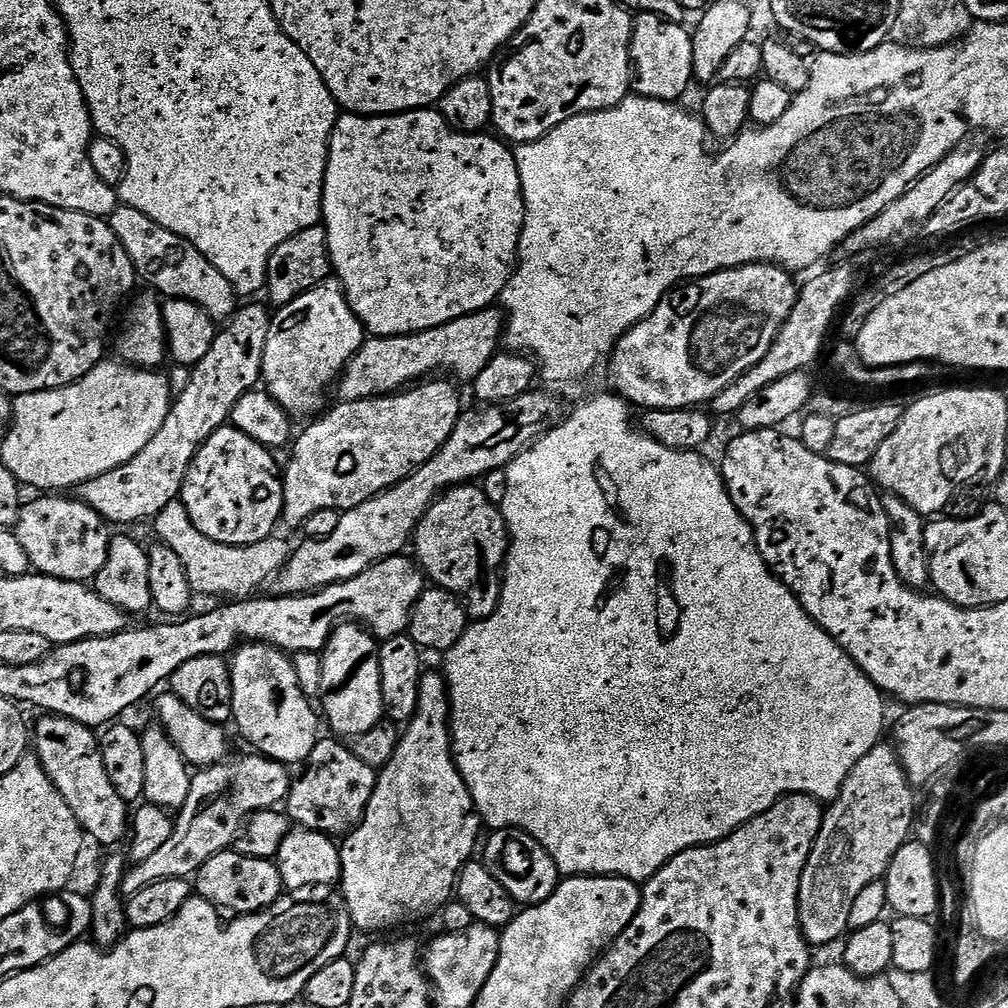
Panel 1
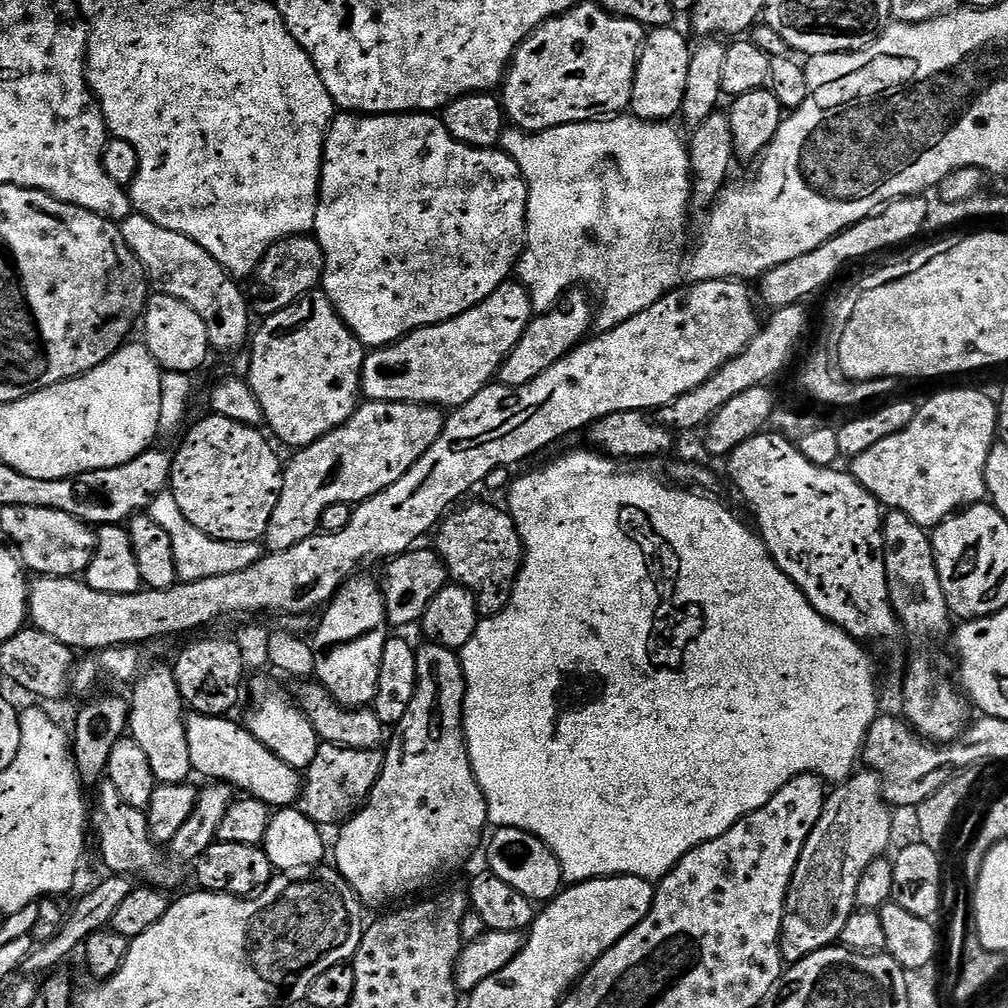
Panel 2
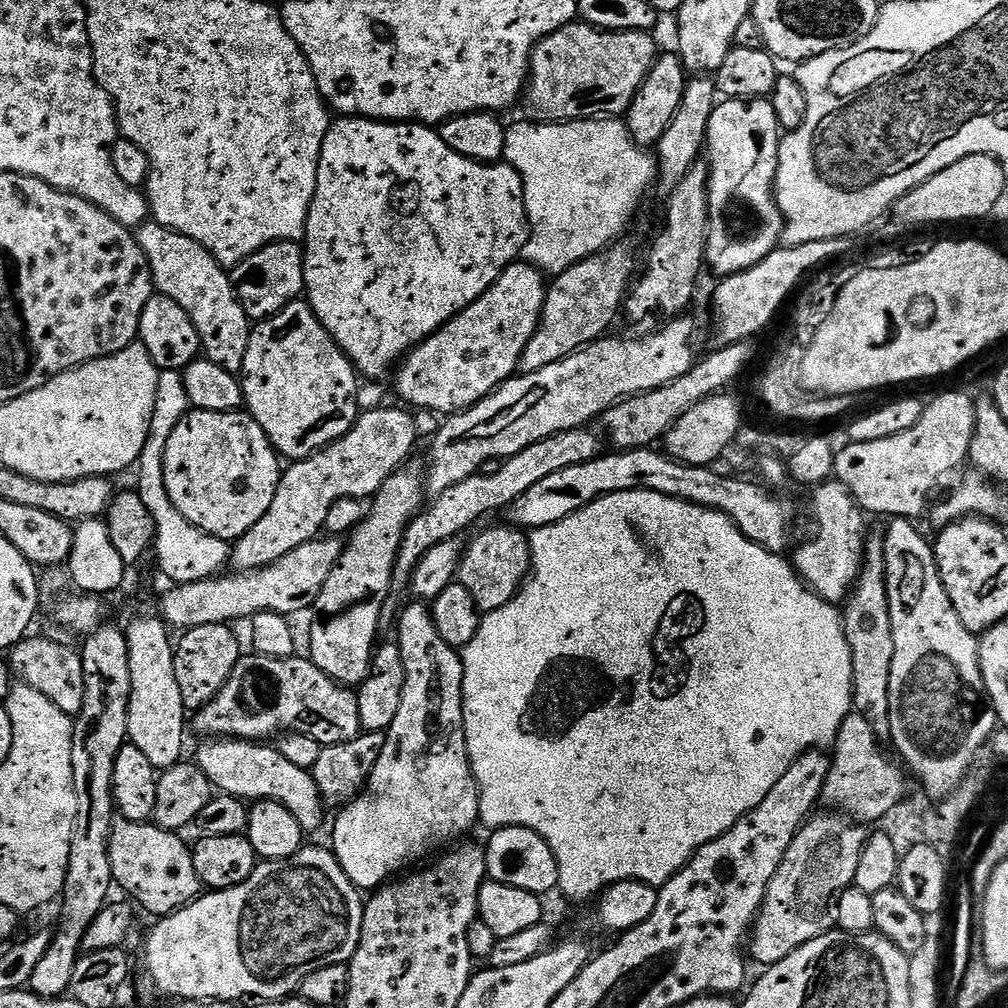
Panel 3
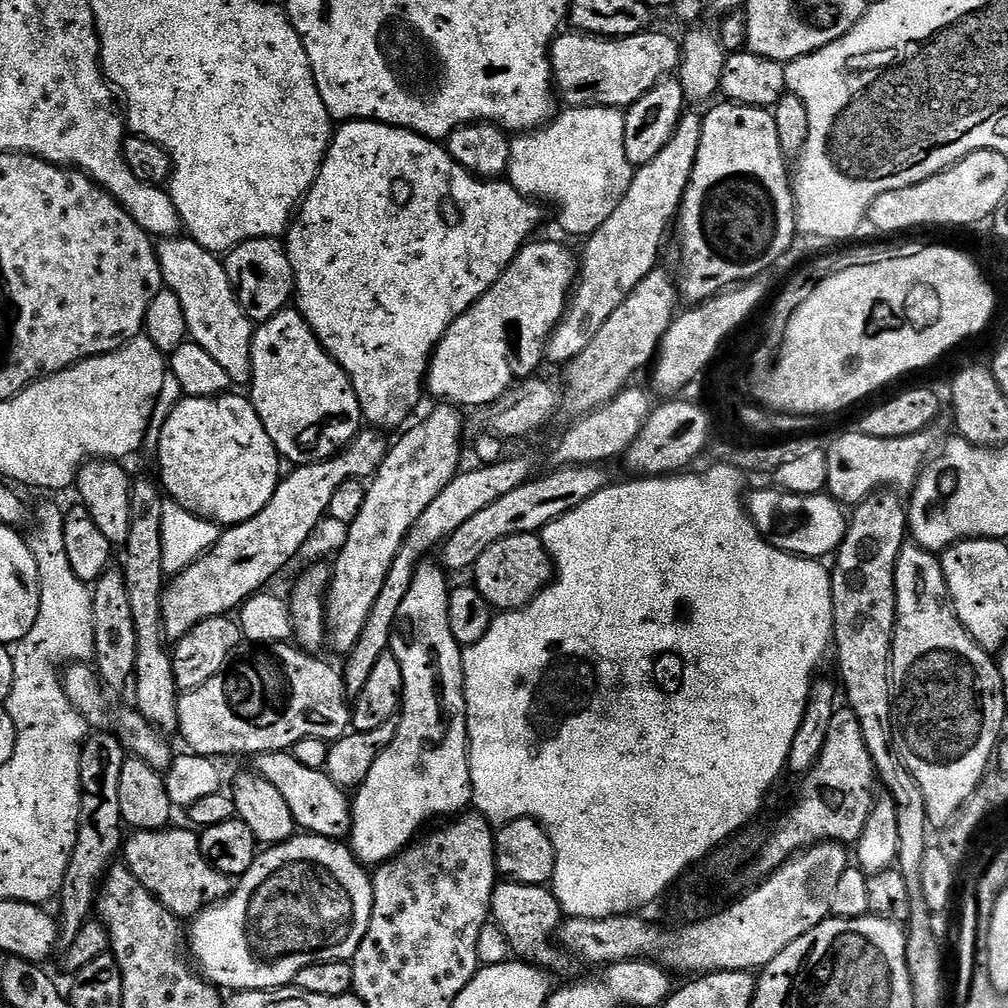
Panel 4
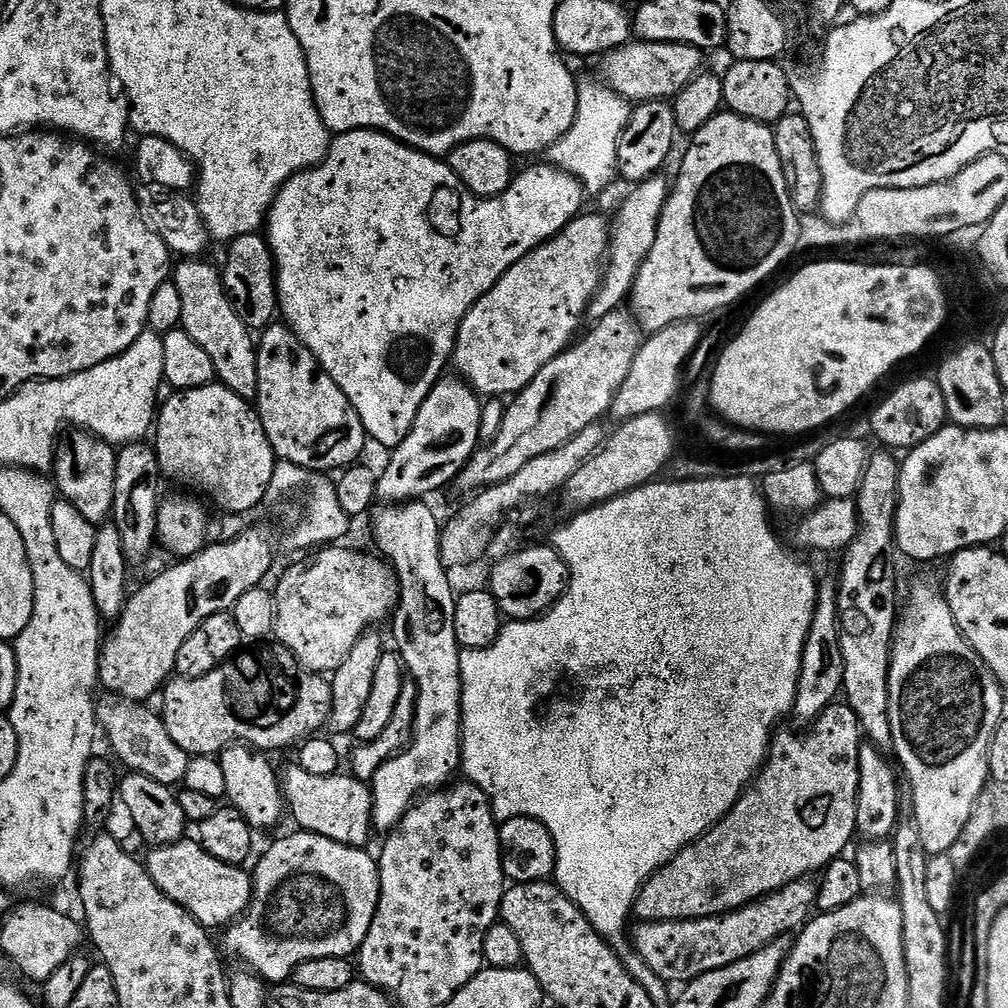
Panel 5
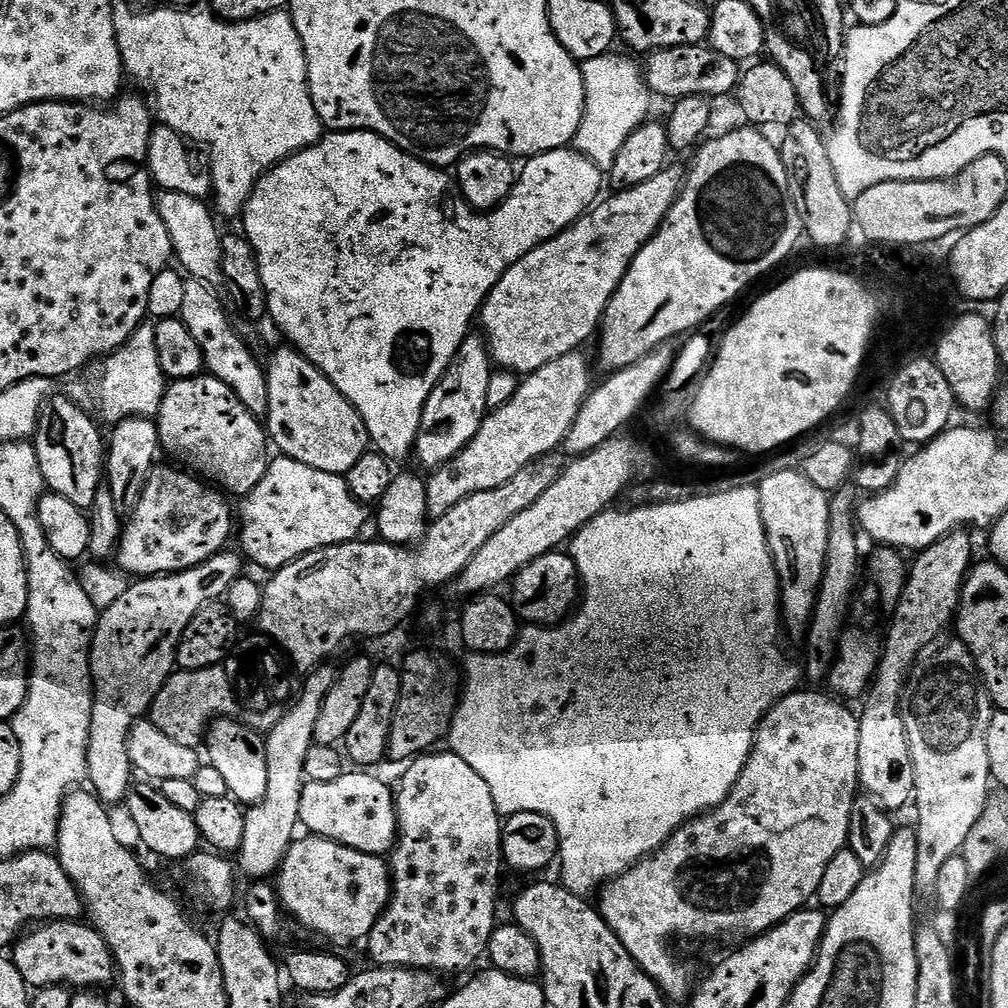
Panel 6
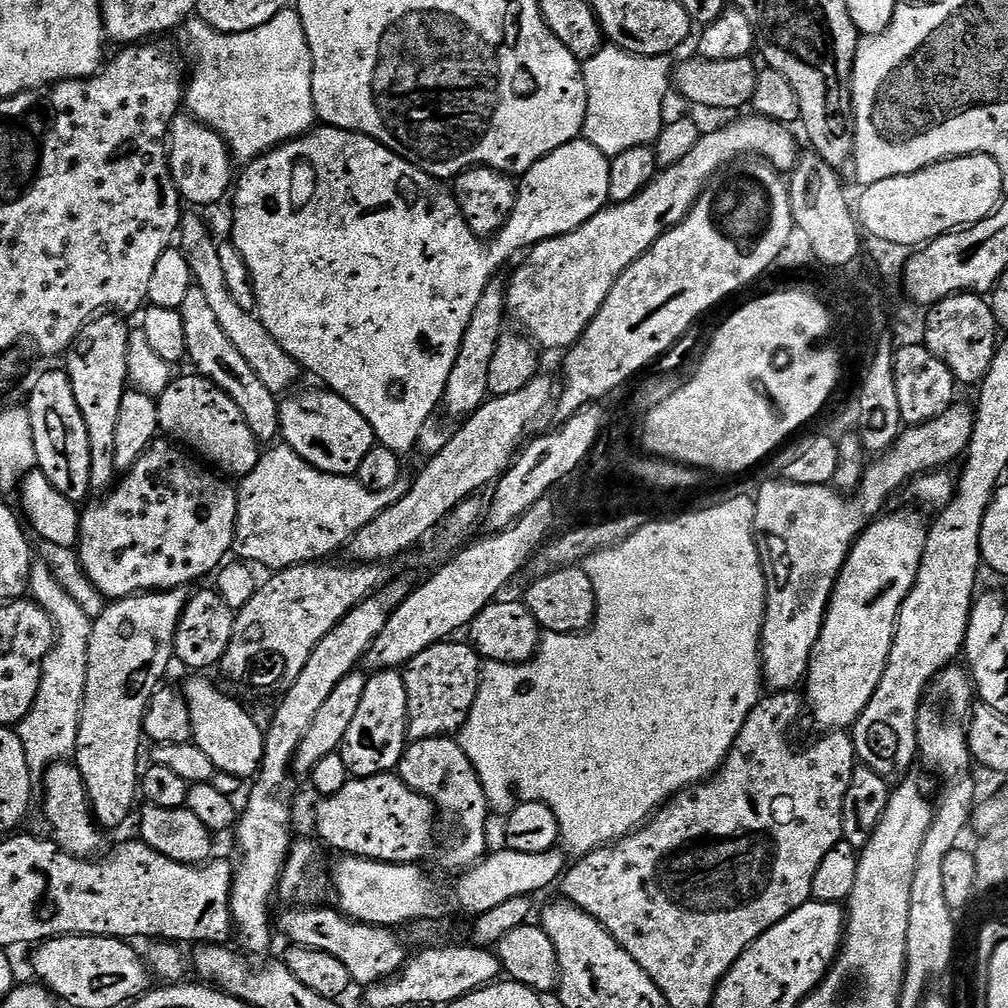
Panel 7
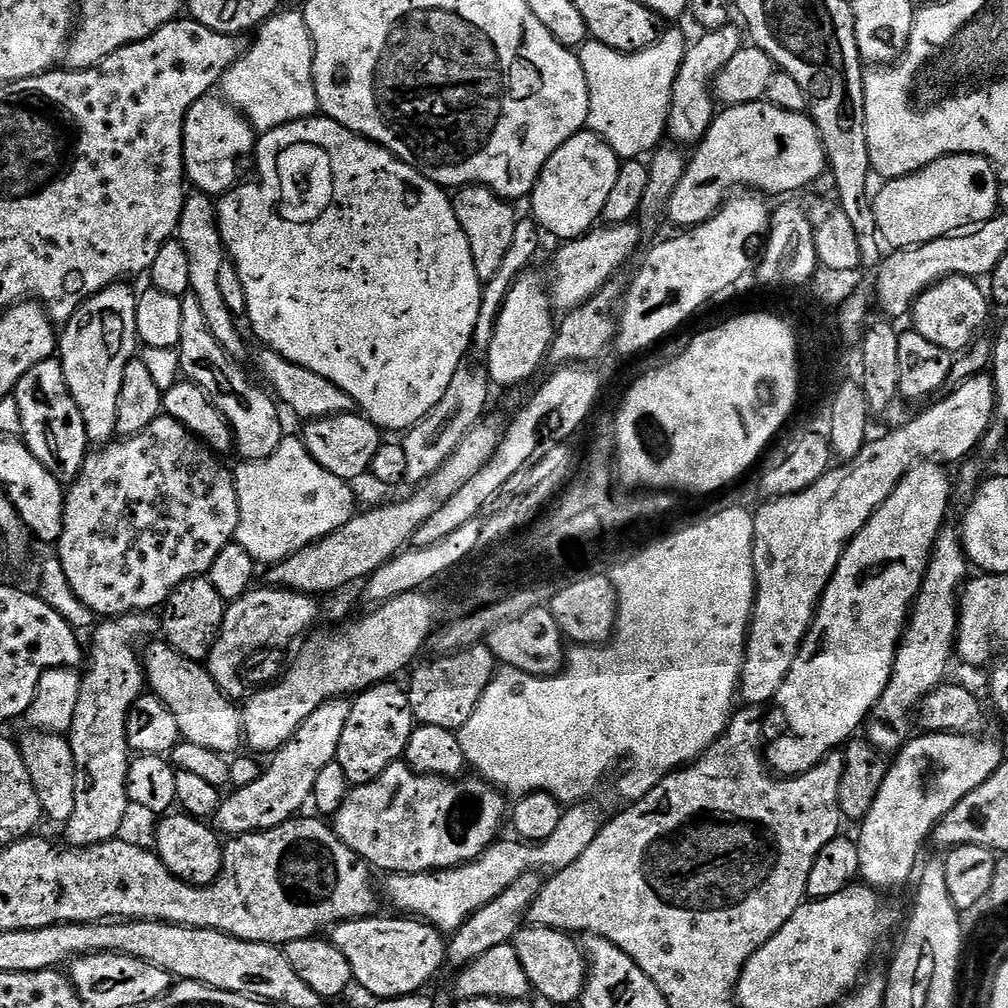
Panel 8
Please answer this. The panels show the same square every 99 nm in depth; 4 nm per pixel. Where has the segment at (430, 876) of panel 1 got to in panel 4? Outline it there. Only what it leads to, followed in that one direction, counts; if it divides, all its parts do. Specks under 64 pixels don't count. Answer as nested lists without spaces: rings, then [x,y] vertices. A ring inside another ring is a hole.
[[[421,562],[416,567],[414,580],[392,627],[390,651],[402,666],[404,699],[396,720],[394,742],[370,766],[366,782],[355,789],[351,797],[352,821],[350,847],[357,860],[365,866],[379,866],[404,851],[417,839],[420,827],[435,816],[452,818],[472,804],[472,783],[468,761],[468,715],[464,697],[464,654],[462,646],[450,634],[448,614],[449,577],[439,563]]]

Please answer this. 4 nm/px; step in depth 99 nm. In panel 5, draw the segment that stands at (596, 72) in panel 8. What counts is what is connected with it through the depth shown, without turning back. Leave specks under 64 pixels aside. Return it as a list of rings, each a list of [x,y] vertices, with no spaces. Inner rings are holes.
[[[596,80],[579,81],[578,110],[574,118],[574,126],[566,130],[566,134],[557,144],[548,149],[546,156],[551,163],[564,172],[580,179],[585,193],[604,192],[617,179],[616,159],[618,158],[618,142],[626,130],[628,120],[632,117],[633,105],[620,96],[607,84]]]

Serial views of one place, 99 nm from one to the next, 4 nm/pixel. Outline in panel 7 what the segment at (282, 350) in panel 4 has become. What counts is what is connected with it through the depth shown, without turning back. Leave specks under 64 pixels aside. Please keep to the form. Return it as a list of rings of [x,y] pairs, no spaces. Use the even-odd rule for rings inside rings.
[[[323,386],[316,388],[304,388],[297,396],[288,394],[280,400],[280,436],[283,443],[288,445],[312,467],[326,474],[352,476],[362,466],[362,458],[370,454],[370,450],[377,443],[374,430],[346,398],[342,398],[337,392]]]

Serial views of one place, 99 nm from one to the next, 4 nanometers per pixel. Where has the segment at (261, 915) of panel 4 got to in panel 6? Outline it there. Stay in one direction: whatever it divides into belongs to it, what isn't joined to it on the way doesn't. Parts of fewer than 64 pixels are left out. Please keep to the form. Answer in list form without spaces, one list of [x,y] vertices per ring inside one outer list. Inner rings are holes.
[[[311,834],[305,837],[289,846],[274,880],[283,911],[292,912],[302,927],[328,940],[363,941],[384,913],[392,895],[389,865],[381,857],[367,856],[332,840]]]

